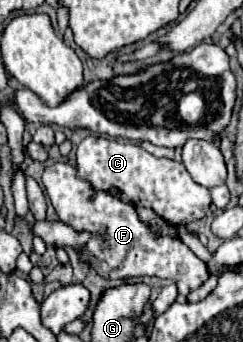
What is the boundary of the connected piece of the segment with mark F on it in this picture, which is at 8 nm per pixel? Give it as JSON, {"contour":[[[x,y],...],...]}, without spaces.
{"contour":[[[50,164],[42,174],[42,184],[62,222],[70,224],[76,230],[92,232],[92,238],[84,246],[82,256],[90,266],[96,268],[100,276],[118,280],[138,276],[170,278],[178,284],[178,292],[184,296],[188,296],[208,280],[208,266],[182,240],[162,238],[154,234],[148,224],[142,224],[138,220],[134,206],[120,202],[112,194],[98,192],[94,196],[90,184],[78,180],[74,166]]]}

